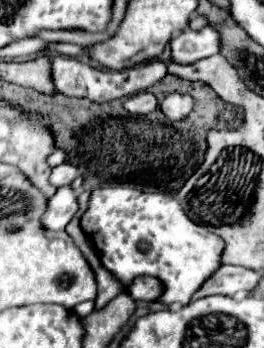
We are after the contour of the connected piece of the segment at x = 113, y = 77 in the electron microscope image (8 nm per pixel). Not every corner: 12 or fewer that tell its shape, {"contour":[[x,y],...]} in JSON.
{"contour":[[51,56],[51,80],[69,98],[103,104],[147,90],[167,74],[149,60],[102,70]]}

